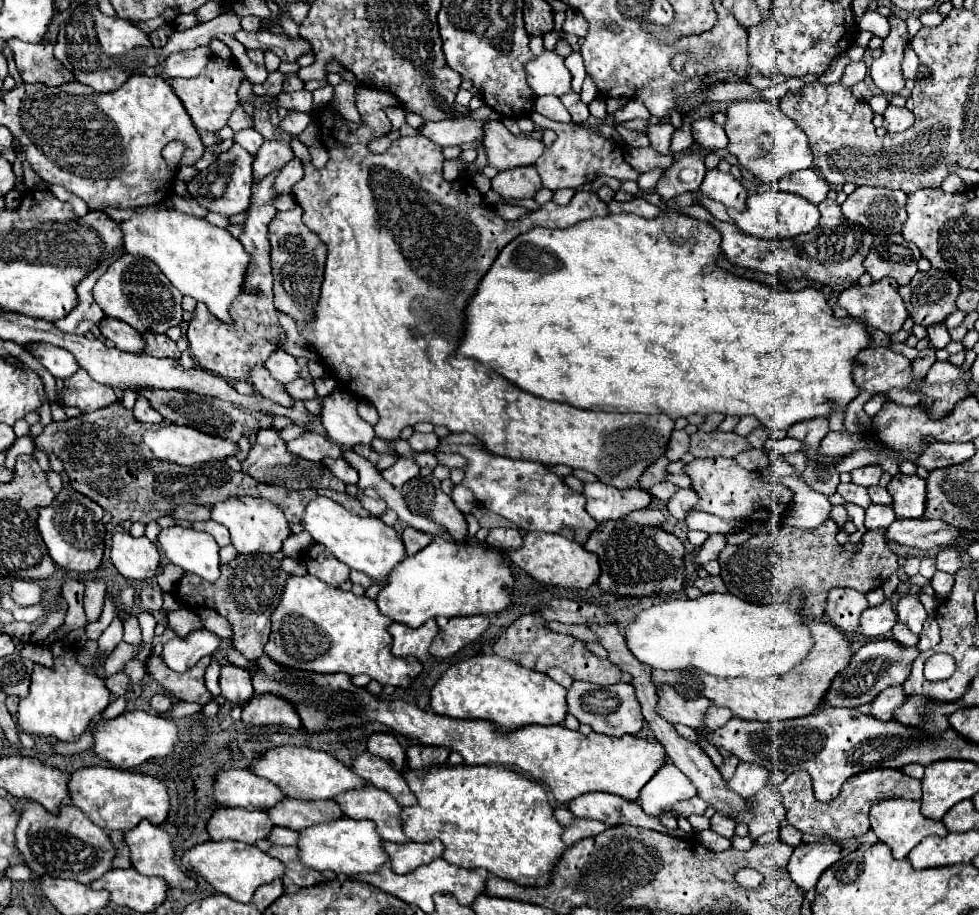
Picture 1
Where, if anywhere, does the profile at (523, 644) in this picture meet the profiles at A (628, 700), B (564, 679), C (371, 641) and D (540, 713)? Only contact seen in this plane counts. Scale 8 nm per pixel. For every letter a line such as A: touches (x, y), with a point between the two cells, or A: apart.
A: touches (596, 683)
B: touches (562, 669)
C: apart
D: touches (519, 663)

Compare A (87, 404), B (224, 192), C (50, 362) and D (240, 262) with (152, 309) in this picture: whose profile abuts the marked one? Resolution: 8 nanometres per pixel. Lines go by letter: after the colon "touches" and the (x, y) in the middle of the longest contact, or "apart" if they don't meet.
A: apart
B: apart
C: apart
D: touches (157, 267)

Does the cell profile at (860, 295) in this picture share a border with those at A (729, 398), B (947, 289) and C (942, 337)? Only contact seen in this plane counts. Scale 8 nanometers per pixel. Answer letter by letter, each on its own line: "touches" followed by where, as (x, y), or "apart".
A: touches (861, 319)
B: touches (903, 301)
C: apart

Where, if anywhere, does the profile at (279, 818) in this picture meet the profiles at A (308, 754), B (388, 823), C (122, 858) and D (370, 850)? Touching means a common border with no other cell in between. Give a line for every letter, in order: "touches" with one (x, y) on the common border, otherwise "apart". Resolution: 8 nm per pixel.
A: touches (308, 800)
B: touches (339, 807)
C: apart
D: touches (320, 823)

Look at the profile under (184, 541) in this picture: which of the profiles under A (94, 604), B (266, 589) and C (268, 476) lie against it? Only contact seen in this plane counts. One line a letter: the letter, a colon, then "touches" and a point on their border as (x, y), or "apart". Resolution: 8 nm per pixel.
A: apart
B: touches (203, 578)
C: apart

